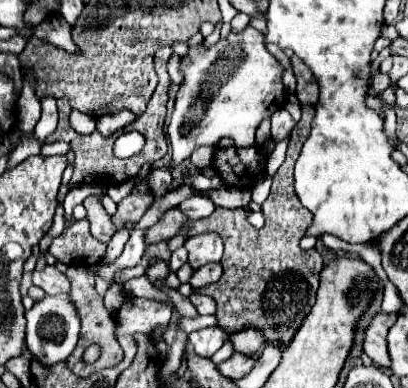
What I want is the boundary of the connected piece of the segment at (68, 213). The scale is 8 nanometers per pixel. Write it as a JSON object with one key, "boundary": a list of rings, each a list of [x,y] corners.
{"boundary":[[[87,184],[76,187],[72,191],[70,191],[63,201],[64,215],[66,221],[68,222],[68,225],[70,226],[74,221],[72,214],[73,208],[75,206],[82,204],[83,201],[91,195],[99,196],[103,195],[103,193],[107,193],[106,187],[99,187],[98,185],[95,186]]]}

